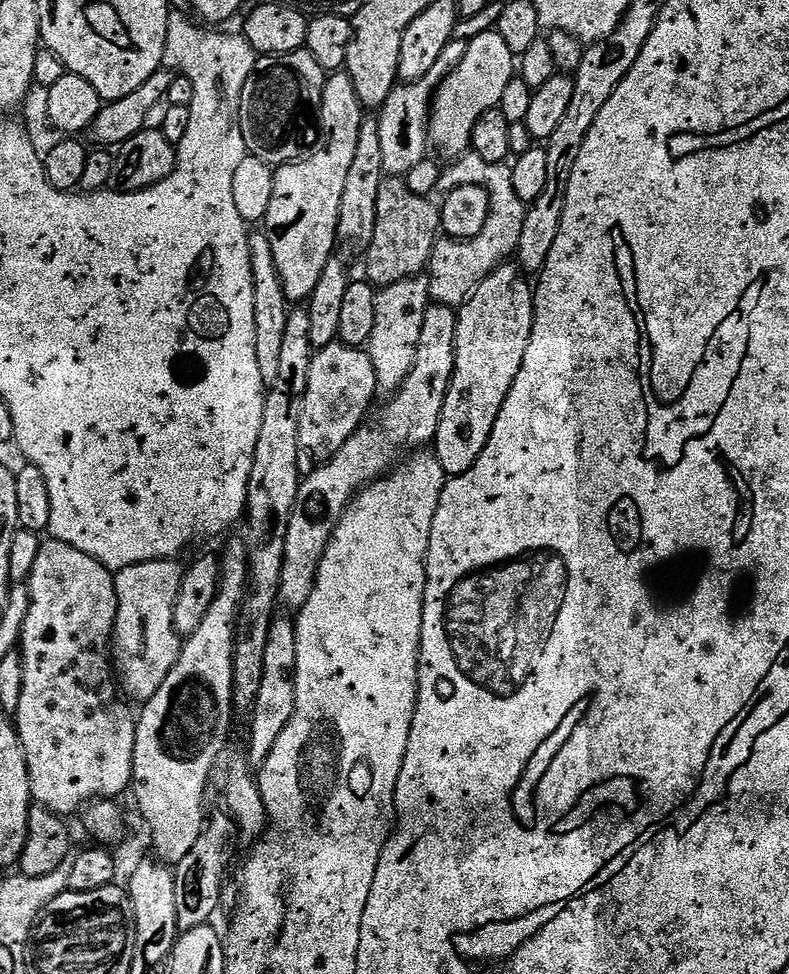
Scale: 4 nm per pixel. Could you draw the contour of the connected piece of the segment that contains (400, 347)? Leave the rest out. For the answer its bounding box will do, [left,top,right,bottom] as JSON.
[366,274,429,393]

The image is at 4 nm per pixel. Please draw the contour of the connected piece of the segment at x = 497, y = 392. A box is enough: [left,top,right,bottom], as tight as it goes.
[434,262,536,477]

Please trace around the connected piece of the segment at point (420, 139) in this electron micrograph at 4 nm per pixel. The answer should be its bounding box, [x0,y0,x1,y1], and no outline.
[378,38,469,178]

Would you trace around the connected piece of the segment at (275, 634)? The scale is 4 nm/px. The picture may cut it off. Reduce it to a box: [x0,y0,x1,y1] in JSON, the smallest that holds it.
[248,614,298,765]

